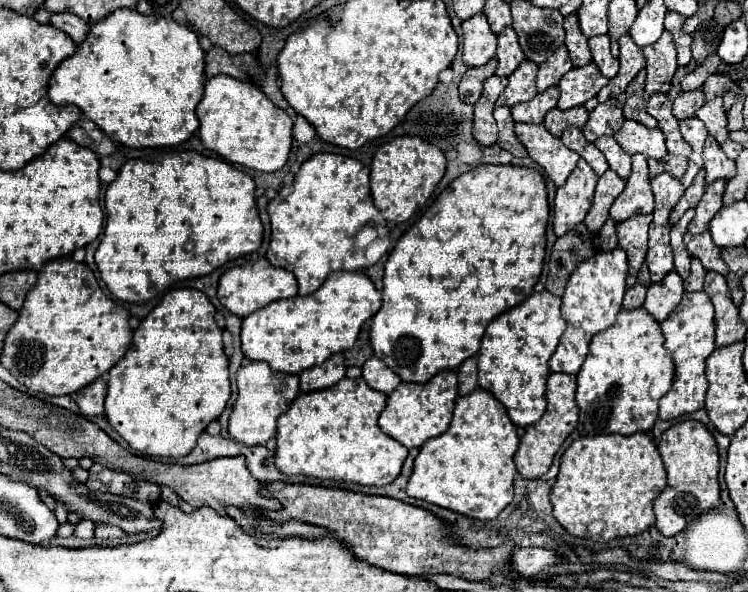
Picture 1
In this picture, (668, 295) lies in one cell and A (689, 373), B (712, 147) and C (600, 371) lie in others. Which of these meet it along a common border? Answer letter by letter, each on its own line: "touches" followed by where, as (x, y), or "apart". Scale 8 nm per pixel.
A: touches (674, 309)
B: apart
C: touches (651, 314)

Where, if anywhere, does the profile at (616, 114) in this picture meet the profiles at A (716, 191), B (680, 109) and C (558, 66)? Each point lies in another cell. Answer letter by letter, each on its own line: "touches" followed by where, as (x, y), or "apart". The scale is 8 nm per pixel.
A: apart
B: apart
C: apart

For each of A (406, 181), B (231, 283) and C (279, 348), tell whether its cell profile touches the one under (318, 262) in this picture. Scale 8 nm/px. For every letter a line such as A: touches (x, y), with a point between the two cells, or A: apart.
A: touches (372, 198)
B: touches (286, 270)
C: touches (326, 279)

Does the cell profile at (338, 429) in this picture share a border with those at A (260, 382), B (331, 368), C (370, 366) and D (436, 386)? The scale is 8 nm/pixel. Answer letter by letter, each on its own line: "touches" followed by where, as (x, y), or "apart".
A: touches (282, 414)
B: touches (323, 388)
C: touches (372, 388)
D: touches (385, 432)

